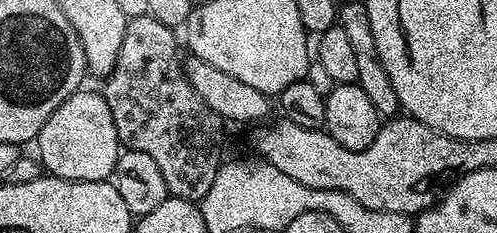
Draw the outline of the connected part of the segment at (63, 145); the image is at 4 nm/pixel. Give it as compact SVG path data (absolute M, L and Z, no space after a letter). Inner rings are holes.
M80 89L45 121L39 130L37 158L48 176L73 181L107 181L115 174L121 154L117 125L109 113L107 98L98 90Z

